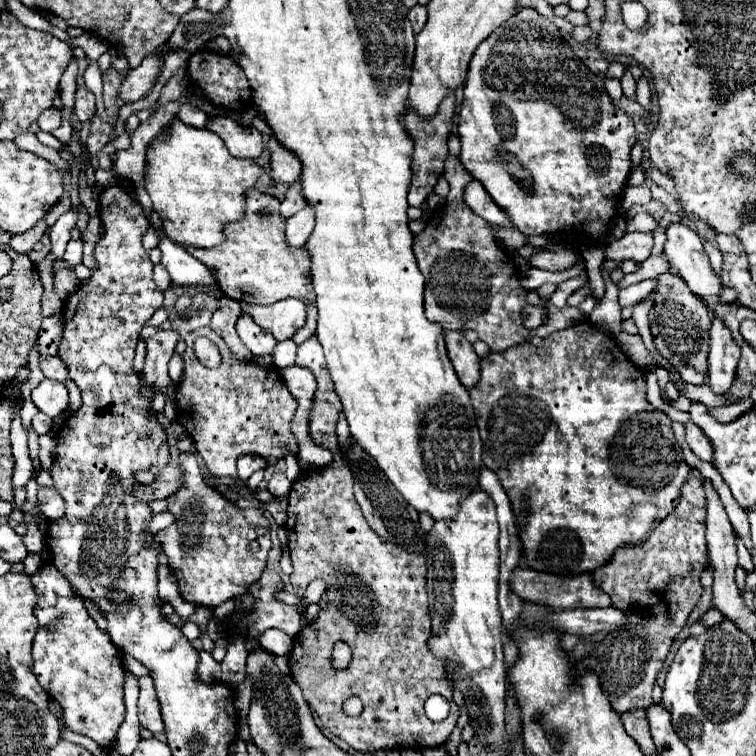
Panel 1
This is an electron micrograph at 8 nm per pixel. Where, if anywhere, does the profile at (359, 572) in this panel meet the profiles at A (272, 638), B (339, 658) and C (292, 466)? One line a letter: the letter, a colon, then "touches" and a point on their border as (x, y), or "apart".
A: touches (291, 646)
B: touches (332, 650)
C: touches (297, 476)

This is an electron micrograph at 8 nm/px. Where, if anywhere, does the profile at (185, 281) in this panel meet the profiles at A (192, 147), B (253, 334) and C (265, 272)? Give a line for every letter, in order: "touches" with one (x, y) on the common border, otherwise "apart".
A: touches (175, 242)
B: apart
C: touches (205, 265)

